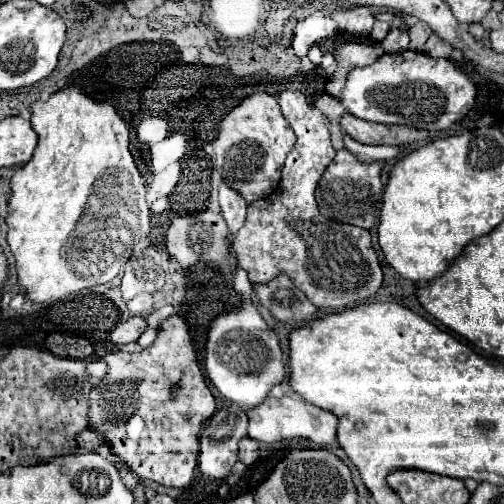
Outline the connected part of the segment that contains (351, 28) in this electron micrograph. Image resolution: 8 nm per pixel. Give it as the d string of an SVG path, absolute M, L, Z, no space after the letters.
M355 7L352 10L340 10L330 14L330 18L334 18L334 22L338 24L340 30L352 34L352 36L368 36L374 24L374 16L368 7Z

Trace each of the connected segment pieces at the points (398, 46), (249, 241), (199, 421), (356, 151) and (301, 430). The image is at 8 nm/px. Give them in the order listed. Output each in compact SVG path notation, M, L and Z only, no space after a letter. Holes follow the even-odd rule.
M391 29L386 38L381 42L384 52L394 54L408 50L409 35L399 29Z
M284 90L278 96L278 104L280 104L286 120L290 122L292 130L296 132L298 140L286 158L278 190L274 194L270 194L268 198L258 200L248 206L248 218L246 218L244 226L238 230L236 240L234 240L234 250L238 254L238 262L248 272L252 284L266 284L280 274L288 276L308 296L308 300L322 312L340 312L340 310L348 310L358 304L364 304L370 298L374 298L374 294L382 286L382 268L380 268L378 256L372 248L370 232L356 228L356 226L346 226L346 224L328 220L326 216L320 214L318 204L316 204L318 182L336 154L336 150L330 142L326 116L316 106L308 104L306 96L298 90Z
M170 316L160 324L158 338L152 346L140 352L110 352L106 358L108 374L90 394L90 426L100 428L108 442L116 448L116 454L142 478L152 478L164 486L184 489L194 478L198 452L200 452L200 430L204 422L214 414L216 400L206 384L204 372L198 364L198 352L190 334L188 322L182 316ZM178 386L176 394L170 396L170 388Z
M344 136L346 150L350 150L362 162L376 162L376 160L392 160L400 156L400 146L366 146L356 142L350 136Z
M282 396L282 398L266 398L256 408L248 410L248 436L258 442L280 442L286 438L308 438L316 444L330 444L330 438L336 438L338 430L338 416L332 416L332 412L322 410L314 404L308 404L296 396Z

